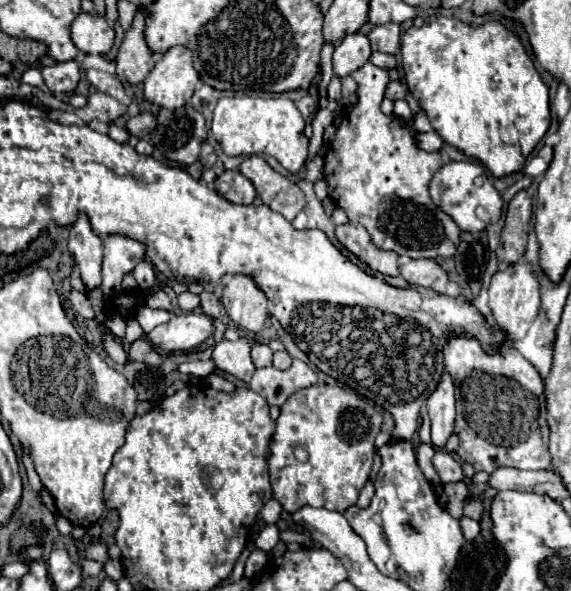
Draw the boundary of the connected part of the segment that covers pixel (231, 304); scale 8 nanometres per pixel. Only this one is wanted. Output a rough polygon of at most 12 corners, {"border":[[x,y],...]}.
{"border":[[232,275],[222,305],[234,325],[260,333],[268,297]]}

